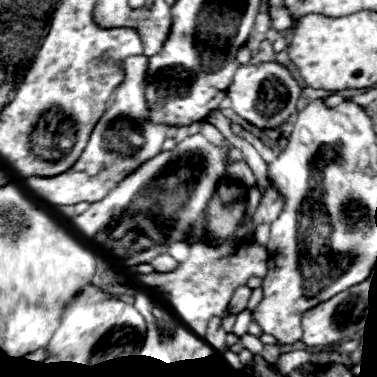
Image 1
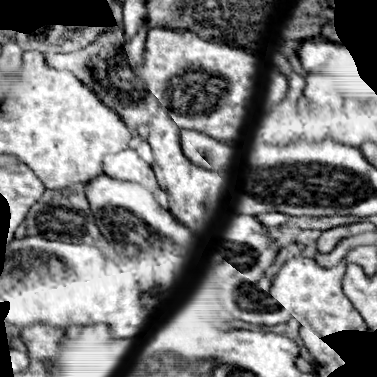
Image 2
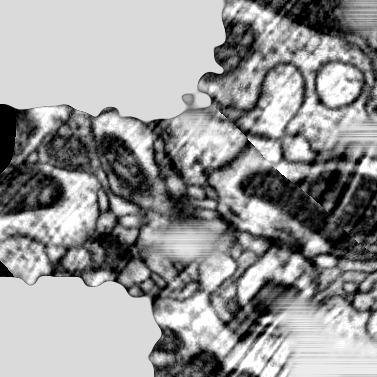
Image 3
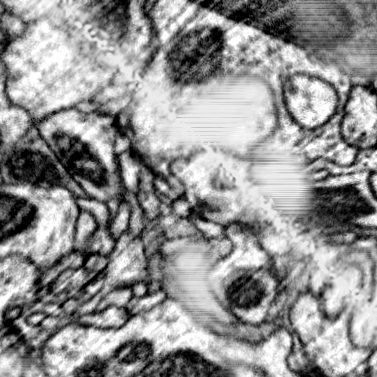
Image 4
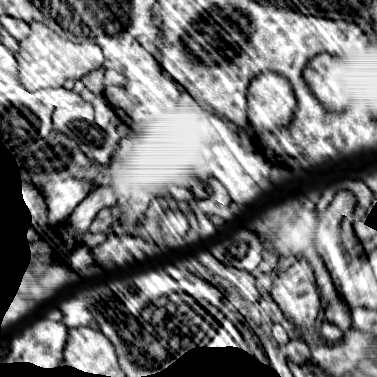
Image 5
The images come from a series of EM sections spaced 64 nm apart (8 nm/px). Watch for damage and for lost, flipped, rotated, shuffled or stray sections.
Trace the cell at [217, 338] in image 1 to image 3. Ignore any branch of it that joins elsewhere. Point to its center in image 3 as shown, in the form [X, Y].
[80, 260]

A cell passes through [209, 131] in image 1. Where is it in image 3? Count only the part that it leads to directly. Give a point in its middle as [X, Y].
[178, 359]

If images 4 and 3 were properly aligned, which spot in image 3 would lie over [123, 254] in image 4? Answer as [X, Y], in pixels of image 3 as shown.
[142, 244]

